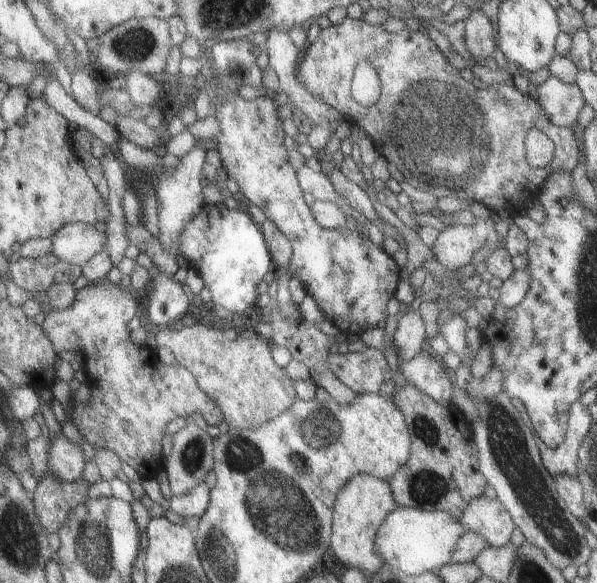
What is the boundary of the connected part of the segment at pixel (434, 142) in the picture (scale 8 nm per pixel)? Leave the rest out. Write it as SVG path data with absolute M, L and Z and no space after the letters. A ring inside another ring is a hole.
M345 17L338 24L320 29L316 40L308 43L306 50L300 54L295 77L306 92L320 96L324 103L338 112L341 119L368 134L379 156L392 162L403 180L414 188L431 193L436 198L448 195L469 202L482 202L493 214L499 210L509 214L520 213L526 204L537 200L540 184L551 172L570 172L574 168L578 161L578 142L571 128L549 122L534 96L521 94L516 87L504 83L477 89L460 77L458 67L458 63L448 62L434 42L420 31L413 32L402 27L397 32L389 33L382 30L380 25L370 25L362 18ZM362 59L368 60L374 67L380 85L378 98L368 107L358 104L349 90L354 67ZM532 127L538 128L553 141L552 163L542 169L531 169L525 161L523 138Z

